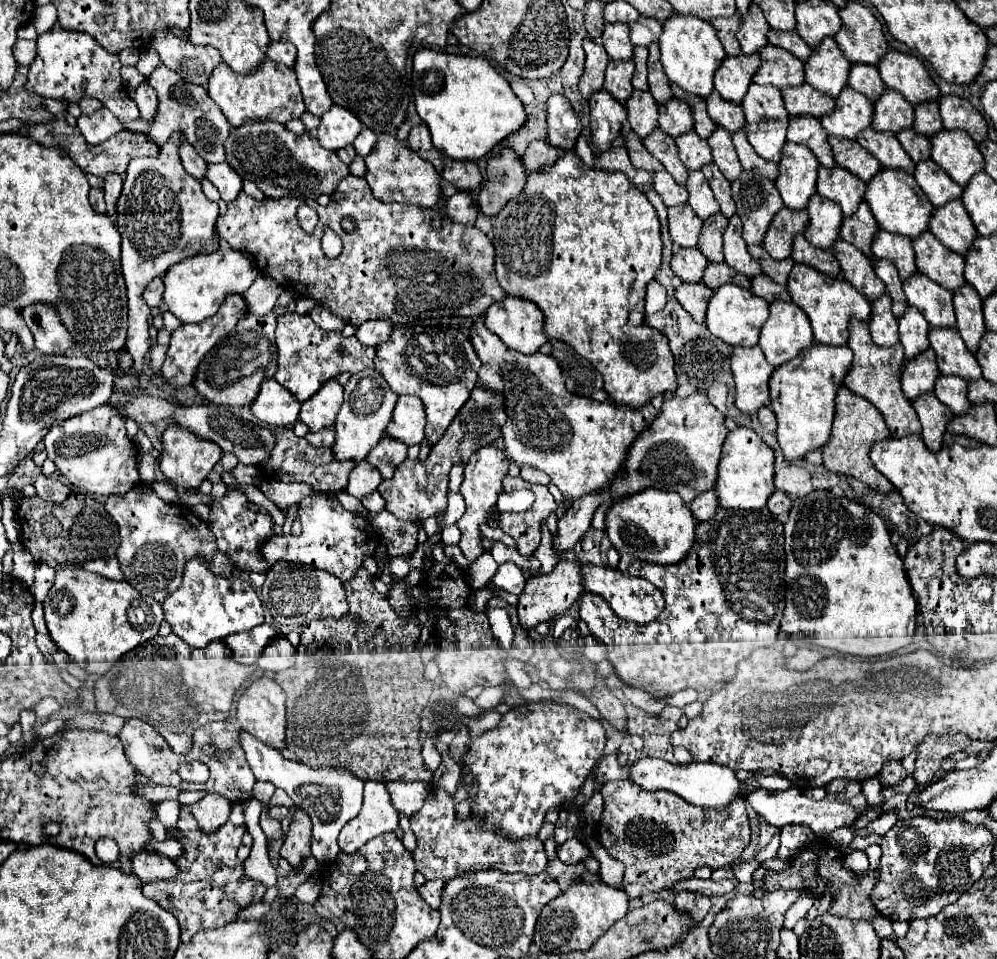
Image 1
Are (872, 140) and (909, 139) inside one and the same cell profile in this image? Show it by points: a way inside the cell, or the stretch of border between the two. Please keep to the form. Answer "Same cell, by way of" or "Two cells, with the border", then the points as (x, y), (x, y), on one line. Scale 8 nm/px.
Two cells, with the border (895, 134), (896, 139), (898, 139), (904, 151), (906, 151), (915, 164)

